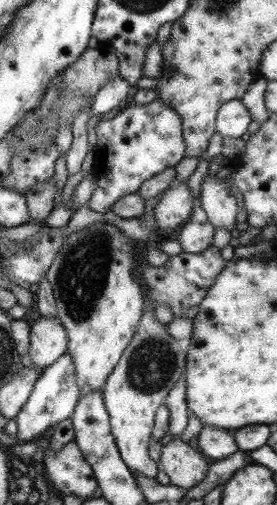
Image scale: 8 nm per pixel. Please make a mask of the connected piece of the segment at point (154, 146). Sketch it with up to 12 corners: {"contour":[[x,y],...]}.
{"contour":[[161,100],[97,125],[95,213],[173,168],[185,144]]}

